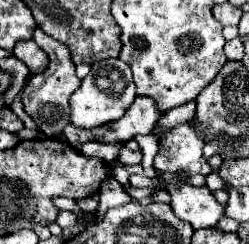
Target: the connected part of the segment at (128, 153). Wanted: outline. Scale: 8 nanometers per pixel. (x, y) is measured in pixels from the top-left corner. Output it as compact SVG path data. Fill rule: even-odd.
M122 146L120 152L118 152L118 160L120 160L122 164L140 164L142 152L132 152L132 150L128 150L126 146Z

